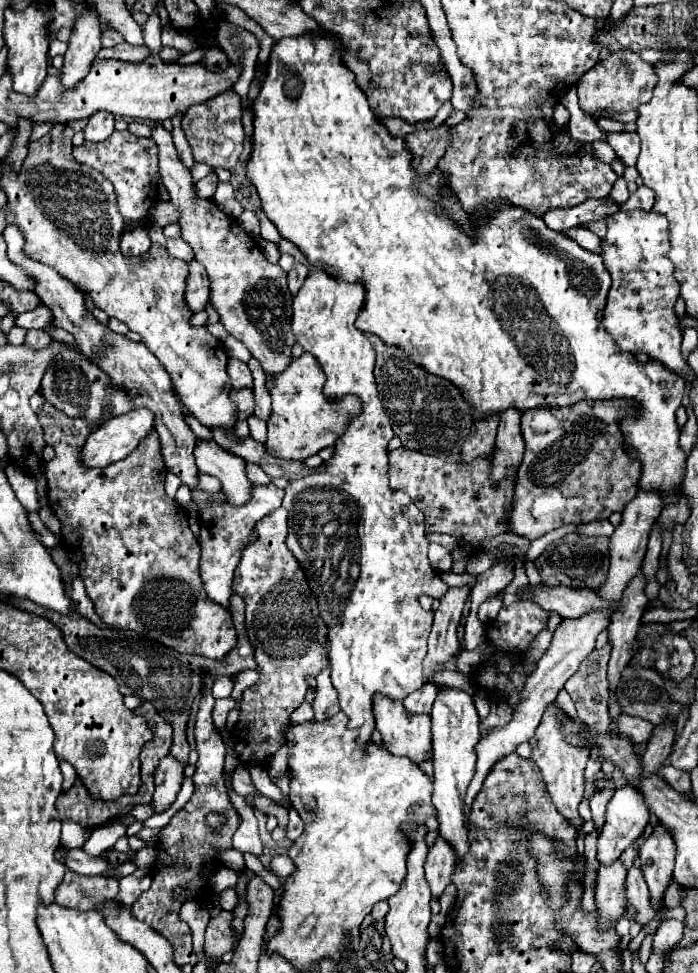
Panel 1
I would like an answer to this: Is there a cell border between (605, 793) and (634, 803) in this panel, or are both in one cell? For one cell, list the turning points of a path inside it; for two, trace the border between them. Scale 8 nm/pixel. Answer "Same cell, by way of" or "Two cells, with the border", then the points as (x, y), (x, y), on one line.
Two cells, with the border (598, 832), (601, 831), (601, 829), (604, 827), (607, 805), (608, 802), (612, 799), (615, 790)

